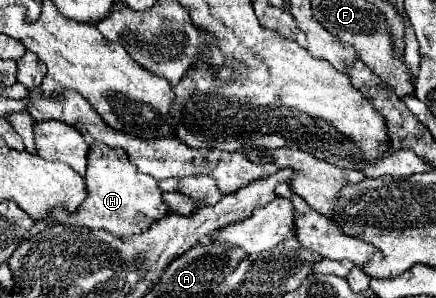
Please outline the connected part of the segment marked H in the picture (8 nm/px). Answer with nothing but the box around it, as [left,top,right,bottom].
[24,144,168,238]

